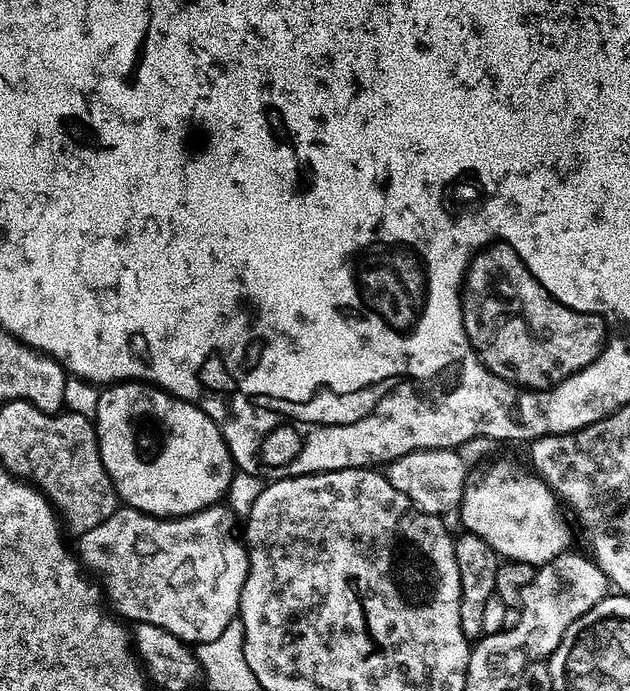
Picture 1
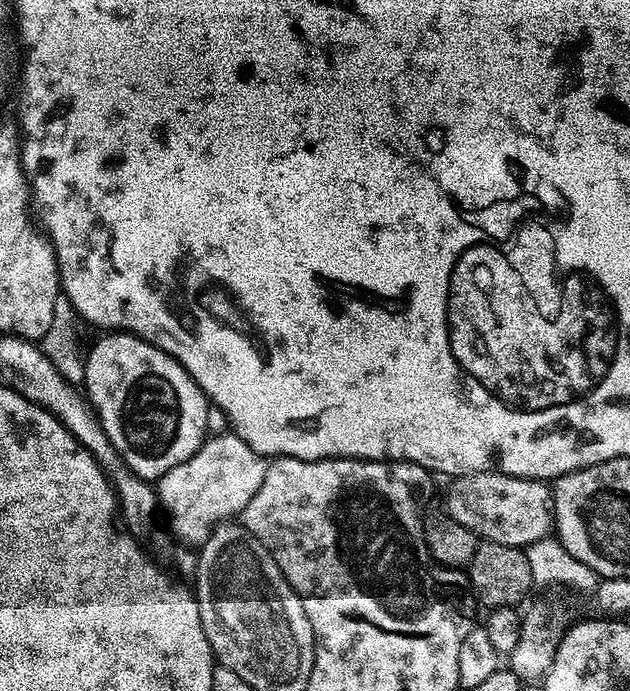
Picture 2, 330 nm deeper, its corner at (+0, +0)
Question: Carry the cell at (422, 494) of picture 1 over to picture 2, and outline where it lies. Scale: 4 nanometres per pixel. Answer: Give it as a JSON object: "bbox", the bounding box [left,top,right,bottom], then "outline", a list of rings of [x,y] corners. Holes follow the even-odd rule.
{"bbox":[446,470,553,549],"outline":[[[493,470],[458,476],[449,484],[446,511],[481,541],[525,549],[553,531],[552,489],[543,480],[527,480]]]}

